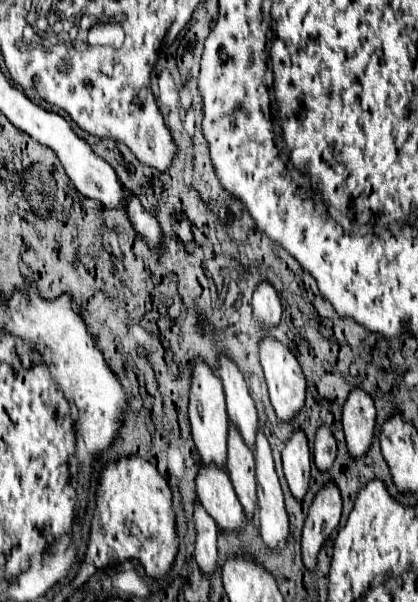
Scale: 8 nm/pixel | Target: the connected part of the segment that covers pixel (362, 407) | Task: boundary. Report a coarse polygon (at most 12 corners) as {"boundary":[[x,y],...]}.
{"boundary":[[353,388],[343,404],[343,432],[353,458],[377,434],[375,406]]}

